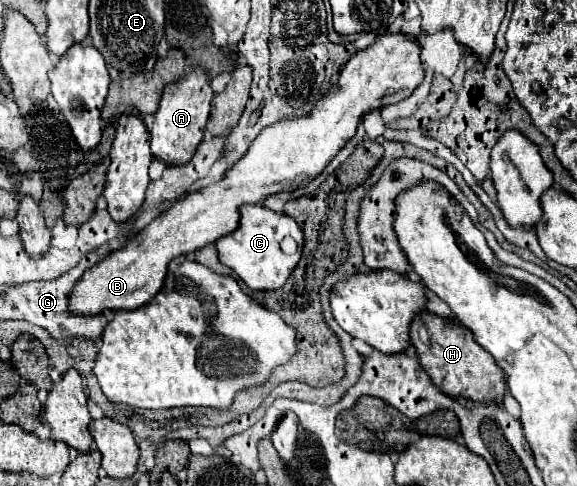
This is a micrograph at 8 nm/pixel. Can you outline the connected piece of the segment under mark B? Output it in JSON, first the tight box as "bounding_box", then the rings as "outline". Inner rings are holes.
{"bounding_box":[70,33,424,315],"outline":[[[386,33],[378,37],[370,47],[358,51],[348,59],[344,69],[340,71],[338,79],[338,89],[330,91],[324,99],[318,101],[318,105],[312,109],[308,117],[302,119],[288,119],[282,123],[276,123],[274,127],[266,127],[250,145],[248,153],[224,175],[224,179],[210,183],[194,193],[188,193],[180,203],[170,207],[166,213],[156,217],[148,227],[144,227],[134,239],[128,241],[128,245],[120,251],[112,251],[102,263],[98,263],[94,269],[86,271],[82,275],[80,283],[76,283],[72,297],[70,297],[70,311],[72,313],[88,313],[96,315],[104,309],[138,309],[146,301],[150,301],[164,283],[166,267],[168,263],[178,257],[192,253],[208,243],[214,243],[216,239],[224,237],[226,233],[232,233],[238,227],[238,207],[242,203],[260,203],[264,197],[280,193],[280,191],[292,191],[296,187],[304,187],[310,179],[314,179],[328,163],[330,159],[338,153],[338,149],[354,135],[358,121],[366,111],[380,109],[384,105],[398,103],[406,99],[424,79],[424,65],[420,59],[420,43],[406,35],[406,33]]]}

